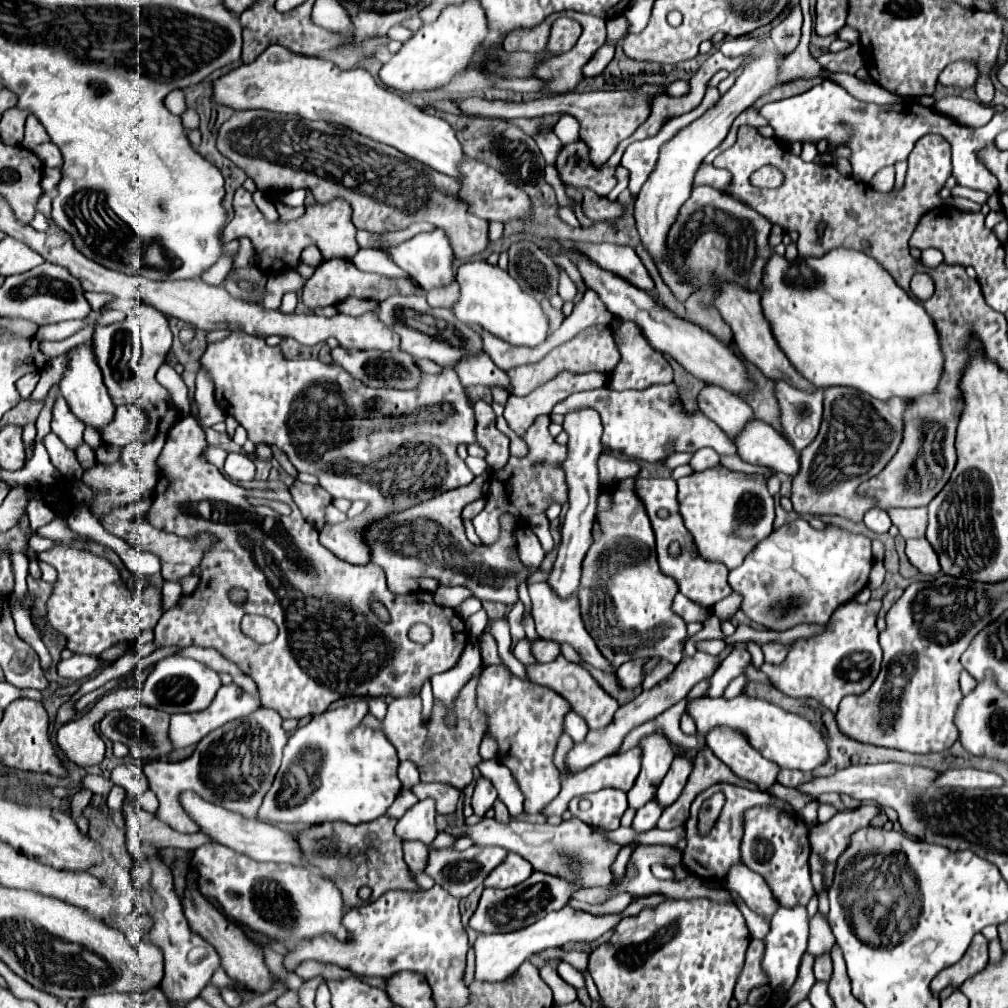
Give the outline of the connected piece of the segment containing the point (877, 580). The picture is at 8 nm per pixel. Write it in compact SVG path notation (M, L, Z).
M876 560L876 562L874 562L874 566L872 566L872 572L870 572L868 588L870 588L870 590L874 590L874 588L880 588L880 584L884 582L884 574L886 574L886 570L884 570L884 564L882 564L882 560Z

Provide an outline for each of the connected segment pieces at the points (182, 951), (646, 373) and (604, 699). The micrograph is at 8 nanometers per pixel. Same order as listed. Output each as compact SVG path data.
M138 764L118 766L112 772L112 782L126 790L122 816L124 816L124 828L126 828L126 850L134 860L134 866L130 872L132 884L136 890L134 904L142 906L146 910L146 914L152 918L150 942L154 946L158 946L162 950L162 956L164 956L164 978L162 978L160 986L176 1006L182 1006L184 1000L192 1000L192 998L200 996L200 990L210 982L214 970L220 966L220 956L206 940L202 940L202 936L198 936L190 930L190 926L184 918L184 912L182 912L180 898L174 890L172 872L160 860L158 852L162 848L186 848L186 850L190 850L190 848L196 848L196 846L210 842L210 838L202 836L200 832L180 834L180 832L172 830L168 824L162 824L154 814L148 814L140 806L140 798L148 790L148 780L146 780L142 766L138 766Z
M622 324L618 330L612 330L614 342L622 354L618 368L610 374L610 388L614 390L638 390L648 388L650 384L668 384L672 382L672 366L660 352L654 352L646 340L642 340L642 332L634 328L634 324Z
M560 654L556 660L548 662L548 664L536 662L536 664L526 666L526 676L528 676L528 680L538 682L538 684L542 684L542 686L548 686L548 688L552 688L554 692L562 694L562 696L572 704L572 710L586 718L586 722L590 724L590 730L594 730L594 728L604 728L606 724L610 724L610 720L614 718L614 712L618 710L618 702L616 702L612 696L608 696L608 694L600 688L600 684L588 674L588 670L582 668L580 664L568 662L562 654Z

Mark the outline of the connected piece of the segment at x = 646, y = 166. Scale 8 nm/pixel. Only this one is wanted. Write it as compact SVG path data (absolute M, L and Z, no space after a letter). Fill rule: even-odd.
M710 86L706 90L706 96L702 100L702 104L688 112L688 114L682 114L678 118L672 118L654 138L646 138L642 142L634 142L626 148L624 156L622 156L622 166L630 172L630 184L628 184L628 190L630 194L636 198L642 184L648 180L650 172L656 168L656 162L658 162L658 154L660 154L660 146L664 142L668 142L678 130L682 130L684 126L688 126L690 122L694 122L696 118L700 118L712 104L718 102L718 89L717 87Z

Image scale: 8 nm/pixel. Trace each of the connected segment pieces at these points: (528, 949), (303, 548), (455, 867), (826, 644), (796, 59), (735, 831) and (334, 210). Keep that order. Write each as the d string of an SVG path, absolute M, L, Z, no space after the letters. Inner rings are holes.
M650 894L650 896L640 896L636 900L632 900L622 912L618 914L590 914L590 912L582 912L582 910L574 910L574 908L562 908L556 912L546 914L542 920L538 920L532 926L526 926L522 930L516 932L506 932L506 934L480 934L478 940L474 942L474 952L476 952L476 978L478 980L490 980L490 982L498 982L498 980L506 980L524 960L528 960L532 954L542 952L546 948L556 948L556 946L564 946L568 942L594 942L600 936L604 936L608 930L612 930L622 918L626 916L638 916L644 908L656 908L658 904L666 902L668 896L664 894Z
M182 416L170 430L170 436L168 436L168 442L164 446L164 452L158 456L156 460L156 466L158 466L158 482L156 482L156 488L152 492L152 504L150 504L150 510L144 514L144 520L148 524L152 524L154 528L158 530L164 530L164 532L172 532L176 536L186 536L186 538L194 538L202 532L208 532L212 534L216 540L212 542L212 546L204 552L202 560L200 560L200 582L196 586L196 590L192 594L184 594L170 610L166 610L160 618L160 622L156 624L154 628L154 644L156 648L166 648L166 646L178 646L178 648L188 648L188 646L202 646L202 648L216 648L222 656L226 656L230 662L234 662L244 674L248 674L256 686L258 686L258 692L260 692L260 704L264 708L272 708L276 710L282 718L304 718L304 716L314 716L314 714L322 714L332 702L336 702L338 698L344 698L344 696L376 696L376 698L386 698L386 696L396 696L396 698L404 698L404 696L410 696L410 694L418 694L420 686L424 680L430 680L434 674L440 674L440 672L446 672L446 668L452 668L456 662L458 662L458 656L462 652L462 648L466 646L466 628L464 628L464 622L462 618L458 618L458 614L452 610L452 608L446 608L446 606L440 606L434 602L432 594L430 592L424 592L424 590L418 590L418 592L412 592L412 594L392 594L386 586L386 576L382 572L382 568L374 562L370 564L364 564L364 566L358 566L358 564L348 564L344 560L340 560L338 556L334 556L330 550L326 550L320 542L318 542L318 530L308 524L298 506L292 502L290 498L290 492L284 488L282 492L262 492L262 490L244 490L240 486L236 486L234 482L230 482L226 476L222 476L222 472L210 464L206 458L204 458L204 452L206 452L206 436L204 436L204 430L198 426L198 422L192 418L192 416ZM268 502L282 502L290 508L290 514L288 516L282 516L278 514ZM232 588L244 588L248 592L248 602L244 606L234 606L230 600L228 600L228 590ZM376 594L376 598L388 608L392 620L388 624L380 622L376 618L376 614L370 610L370 596ZM244 614L260 614L260 616L266 616L270 620L274 620L274 624L278 626L278 636L276 640L272 640L270 644L256 644L254 640L246 638L240 630L240 620ZM414 624L428 624L432 628L432 640L422 646L422 644L416 644L412 642L406 634L408 634L408 628L414 626Z
M428 846L428 864L424 872L446 892L450 892L456 898L466 898L476 886L484 882L484 878L490 874L490 870L500 864L506 856L506 850L502 848L480 848L472 846L468 850L454 850L454 848L432 848Z
M850 600L838 606L822 634L794 640L788 648L784 662L780 664L764 662L760 670L784 694L794 698L814 698L832 712L836 712L844 696L866 692L880 672L882 648L878 644L876 628L876 616L880 608L882 600L870 600L866 604Z
M806 16L806 20L804 20L804 34L802 34L802 42L800 42L800 46L790 54L790 56L786 56L786 60L782 62L782 68L780 68L780 72L778 72L778 76L776 76L776 82L778 84L786 84L786 82L792 82L792 80L802 80L802 78L806 78L806 80L824 80L824 68L816 62L816 58L812 58L812 54L808 52L808 42L810 42L810 28L812 28L812 22L808 20L808 16Z
M720 782L720 784L714 784L710 788L706 788L702 794L696 796L696 800L692 802L692 810L690 810L690 818L688 822L684 824L686 828L686 848L682 852L682 864L686 866L688 872L692 872L694 876L702 878L702 880L724 880L726 872L730 870L732 864L738 864L740 862L740 838L742 838L742 812L744 808L750 808L750 806L762 806L762 804L774 804L778 806L780 810L784 812L794 812L790 808L790 804L782 802L780 798L774 798L764 792L758 792L758 790L748 790L748 788L742 788L742 786L736 786L736 784L728 784L728 782ZM714 792L724 792L726 796L726 804L720 812L720 818L718 822L714 824L714 828L706 834L706 836L700 836L698 834L698 810L700 810L700 804L710 798Z
M238 188L232 204L234 204L234 216L226 224L222 240L230 242L230 240L240 238L240 236L250 238L254 252L256 252L256 268L266 272L266 274L286 270L286 268L296 268L300 264L302 250L310 244L318 246L324 260L330 260L330 258L348 258L350 260L358 252L356 228L354 228L354 224L350 224L350 206L342 204L342 200L334 200L326 206L314 204L298 220L292 220L292 222L280 222L278 220L272 224L264 220L262 212L256 208L252 194L248 190Z

